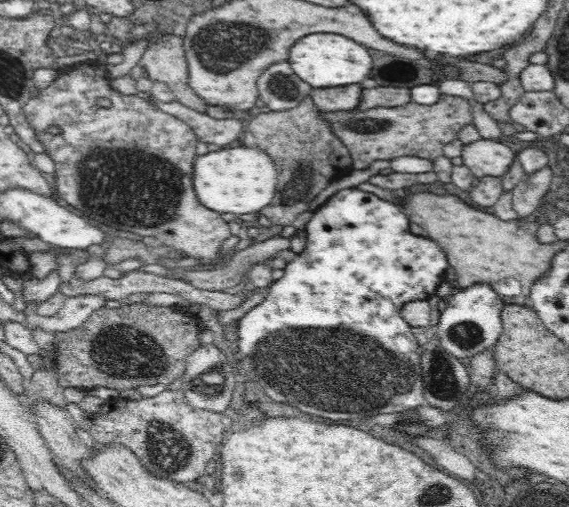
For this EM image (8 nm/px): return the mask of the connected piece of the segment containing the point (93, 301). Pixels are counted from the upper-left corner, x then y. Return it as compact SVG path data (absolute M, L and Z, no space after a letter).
M77 295L66 297L61 309L51 317L39 314L31 315L25 308L25 319L19 324L27 331L45 331L45 333L65 333L69 330L81 327L87 321L87 317L93 312L102 309L107 299L101 295Z

